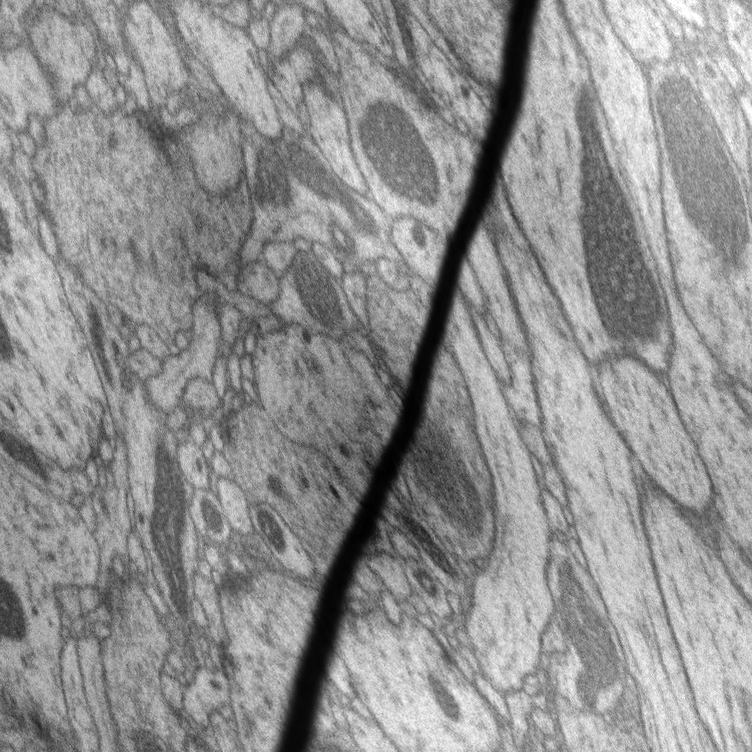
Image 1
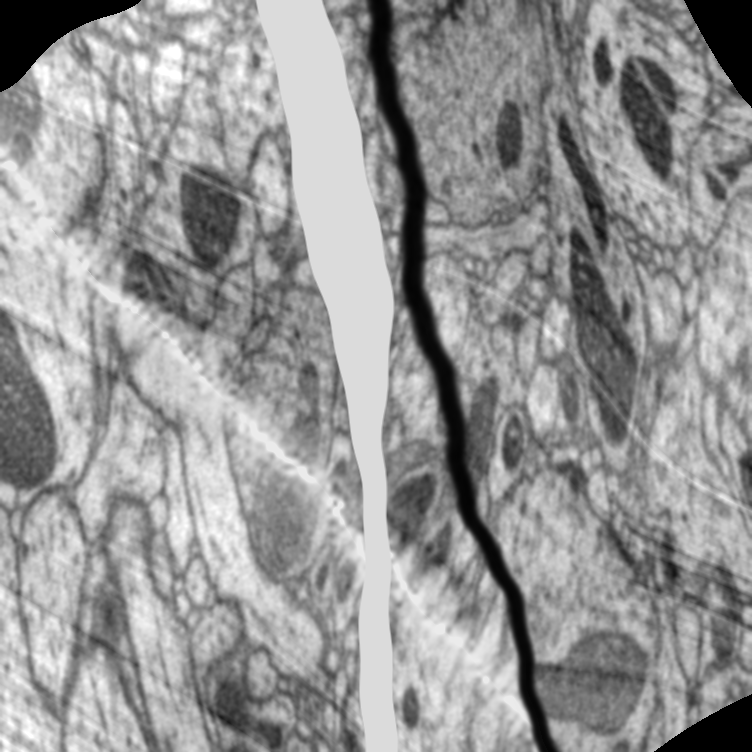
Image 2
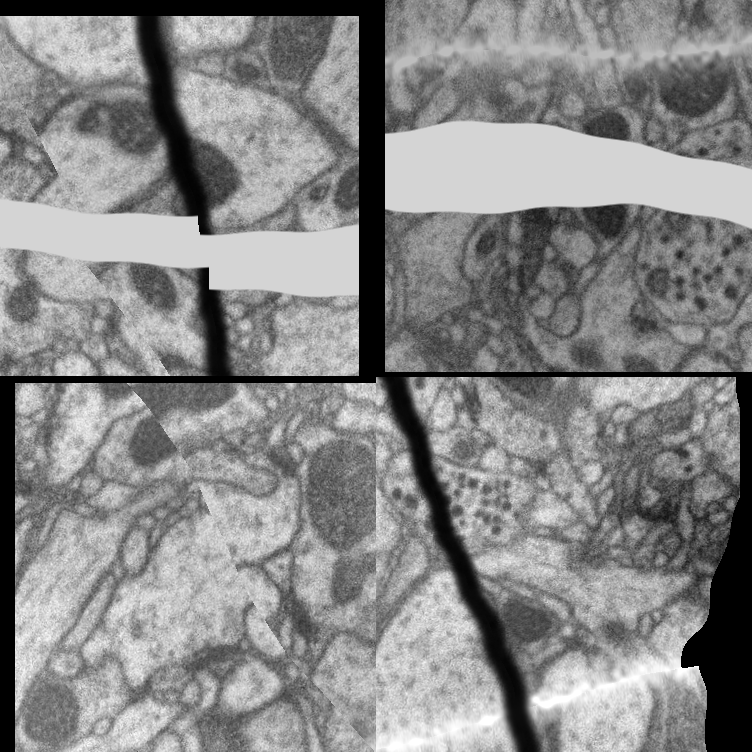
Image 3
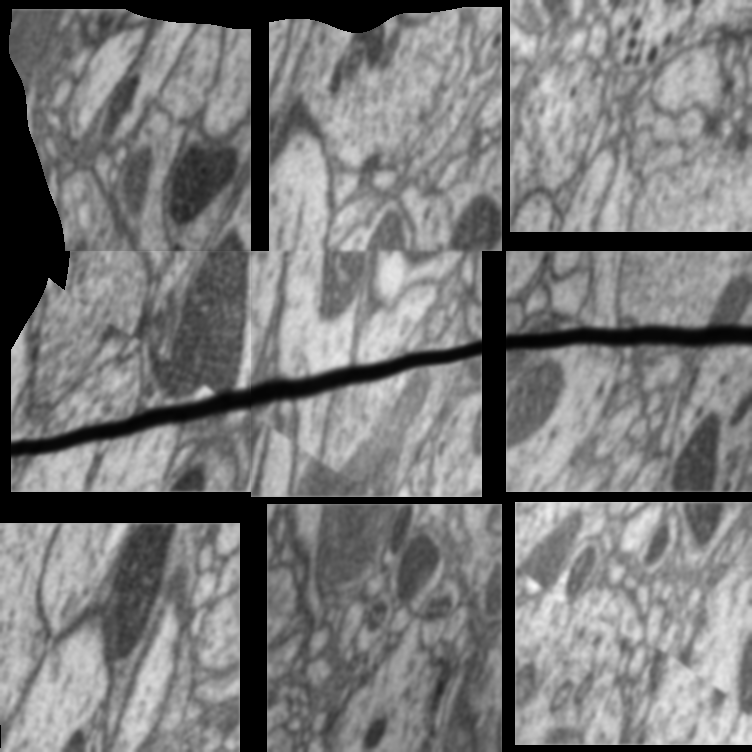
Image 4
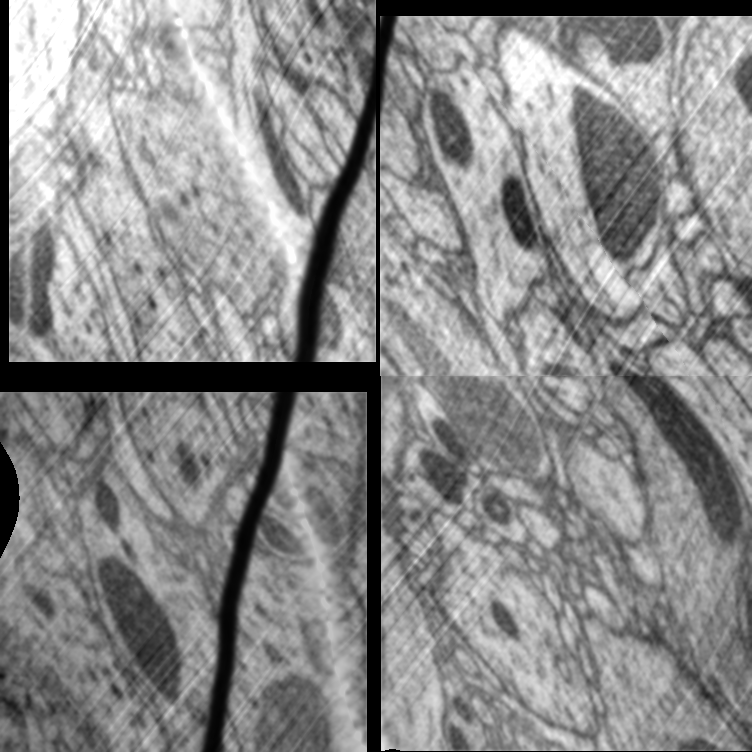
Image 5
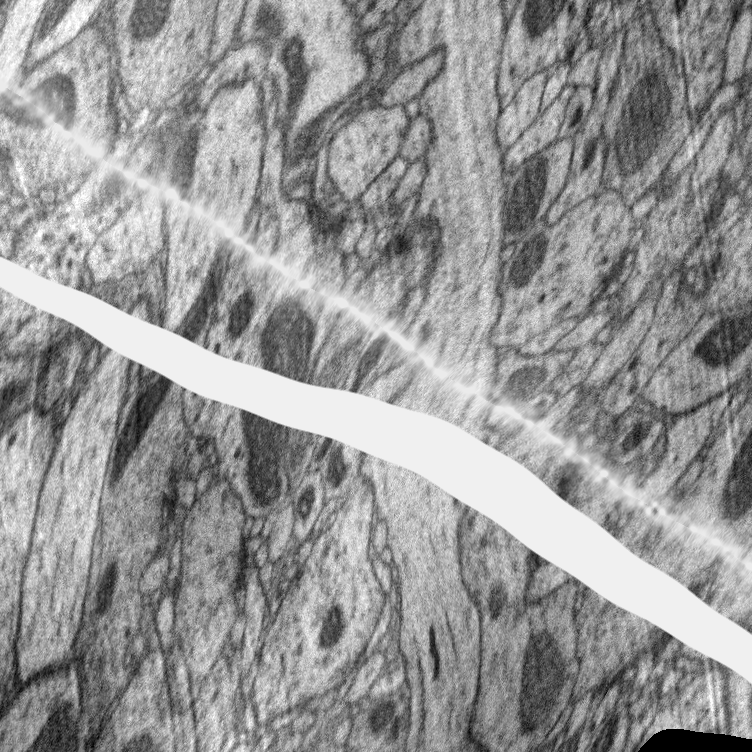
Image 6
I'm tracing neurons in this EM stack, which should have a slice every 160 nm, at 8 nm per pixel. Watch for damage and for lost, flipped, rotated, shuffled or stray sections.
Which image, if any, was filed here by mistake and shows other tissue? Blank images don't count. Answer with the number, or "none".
3

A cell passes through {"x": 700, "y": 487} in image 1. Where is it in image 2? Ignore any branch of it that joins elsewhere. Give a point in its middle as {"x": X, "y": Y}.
{"x": 53, "y": 555}

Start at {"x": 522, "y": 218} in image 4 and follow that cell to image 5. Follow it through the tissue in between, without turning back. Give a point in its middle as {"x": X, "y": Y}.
{"x": 336, "y": 115}

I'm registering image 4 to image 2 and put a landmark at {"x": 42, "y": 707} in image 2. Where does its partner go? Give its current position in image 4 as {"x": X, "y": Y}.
{"x": 34, "y": 609}

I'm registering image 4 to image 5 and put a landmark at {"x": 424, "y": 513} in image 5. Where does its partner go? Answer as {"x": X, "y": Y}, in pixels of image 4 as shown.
{"x": 439, "y": 597}

